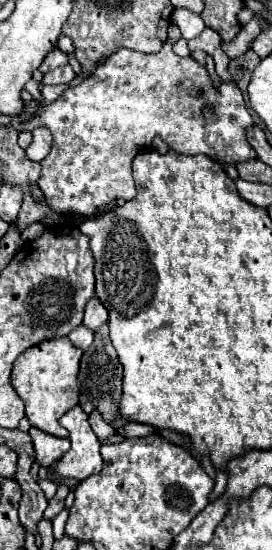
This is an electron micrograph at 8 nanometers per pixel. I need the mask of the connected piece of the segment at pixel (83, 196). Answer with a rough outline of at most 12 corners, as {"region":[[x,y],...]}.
{"region":[[118,49],[19,133],[54,137],[56,213],[136,195],[160,135],[184,155],[256,159],[236,83],[172,51]]}

